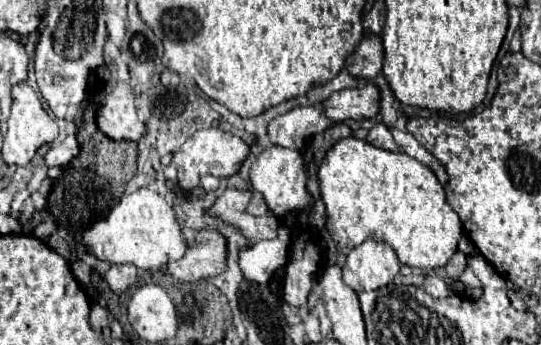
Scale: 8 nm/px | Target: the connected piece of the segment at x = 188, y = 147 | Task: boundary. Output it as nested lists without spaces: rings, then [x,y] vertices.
[[[219,127],[199,129],[181,145],[181,149],[177,153],[173,153],[173,165],[177,169],[177,185],[181,191],[189,193],[199,187],[199,179],[203,175],[231,177],[231,175],[239,173],[247,155],[249,155],[249,145],[241,137],[237,137],[229,131],[223,131]]]

